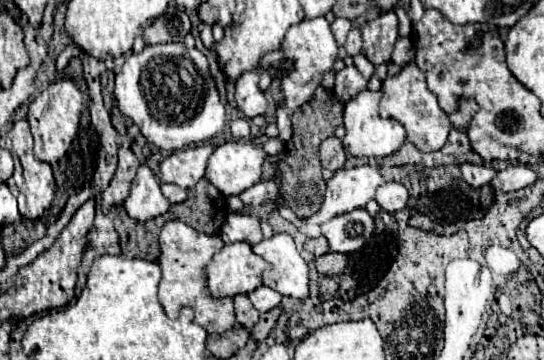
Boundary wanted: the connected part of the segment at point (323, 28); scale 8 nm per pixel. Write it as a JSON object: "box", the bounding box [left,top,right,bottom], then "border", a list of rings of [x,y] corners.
{"box":[277,17,337,144],"border":[[[313,17],[313,19],[303,19],[301,23],[293,25],[283,39],[283,53],[285,53],[285,59],[295,61],[293,71],[281,79],[281,87],[285,93],[285,105],[277,109],[278,137],[281,137],[283,143],[286,144],[292,137],[291,113],[313,97],[315,89],[321,85],[323,75],[331,71],[333,61],[337,57],[337,41],[331,33],[329,21],[325,17]]]}

